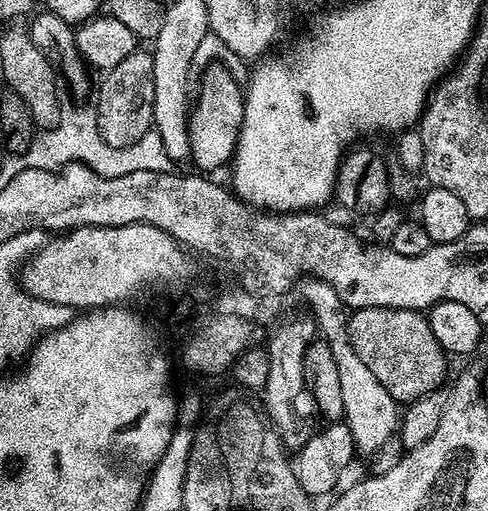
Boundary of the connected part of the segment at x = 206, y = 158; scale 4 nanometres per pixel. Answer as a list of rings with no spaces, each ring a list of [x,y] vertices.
[[[221,62],[211,63],[205,70],[199,88],[199,94],[195,96],[190,115],[189,115],[189,158],[193,160],[198,167],[198,171],[205,174],[213,173],[213,170],[225,167],[232,161],[233,152],[237,146],[238,132],[242,126],[244,95],[237,88],[232,74],[227,70],[226,66]]]

